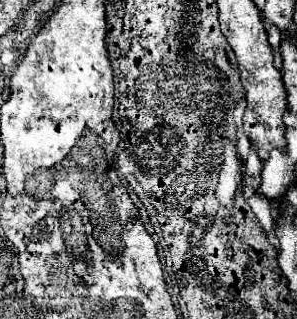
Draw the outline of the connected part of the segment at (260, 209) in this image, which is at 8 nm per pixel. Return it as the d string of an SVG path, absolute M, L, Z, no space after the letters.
M252 195L250 199L248 199L248 205L252 207L252 211L254 211L254 215L258 217L258 221L262 223L262 227L264 227L264 231L266 233L270 233L272 229L274 229L274 217L272 217L272 207L270 207L270 201L266 199L266 197L262 197L262 195Z

